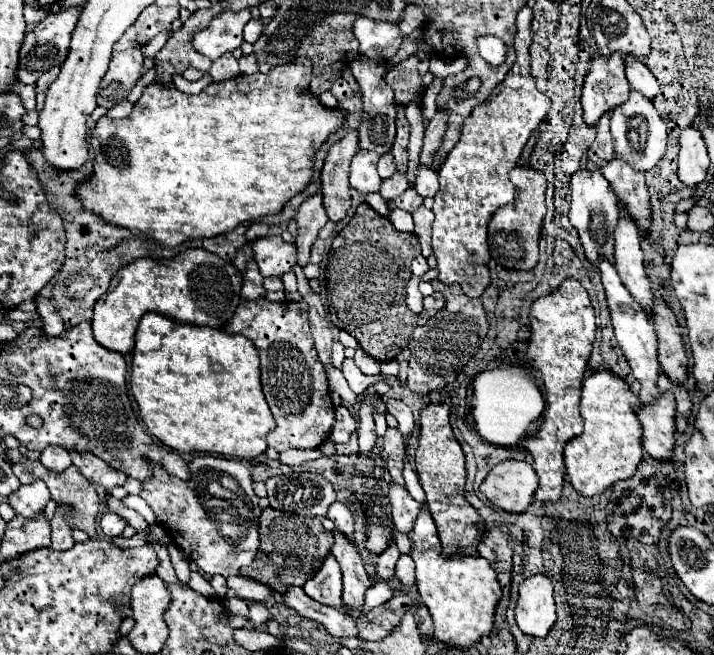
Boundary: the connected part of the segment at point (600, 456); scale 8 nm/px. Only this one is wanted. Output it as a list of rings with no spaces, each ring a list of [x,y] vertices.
[[[596,371],[584,379],[580,401],[584,433],[570,439],[564,451],[566,473],[580,495],[594,497],[612,483],[634,475],[642,461],[642,425],[636,417],[638,405],[640,399],[632,393],[630,385],[612,371]]]

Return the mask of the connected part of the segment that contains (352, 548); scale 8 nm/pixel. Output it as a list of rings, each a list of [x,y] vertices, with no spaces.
[[[334,531],[334,537],[336,541],[330,555],[338,561],[342,571],[342,583],[344,583],[342,605],[350,611],[362,611],[364,593],[372,585],[372,581],[364,569],[356,543],[352,543],[346,535],[340,535],[340,531]]]

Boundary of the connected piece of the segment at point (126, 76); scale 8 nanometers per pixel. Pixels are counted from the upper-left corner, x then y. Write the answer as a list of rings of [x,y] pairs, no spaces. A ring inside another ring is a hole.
[[[128,49],[128,51],[114,51],[112,61],[108,67],[108,73],[104,75],[100,87],[98,87],[98,97],[96,103],[98,107],[112,109],[120,101],[124,101],[130,93],[130,89],[136,85],[142,69],[142,51],[140,49]]]

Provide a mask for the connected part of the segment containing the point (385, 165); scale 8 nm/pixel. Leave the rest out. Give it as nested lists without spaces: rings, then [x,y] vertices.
[[[392,153],[382,155],[380,161],[378,161],[378,173],[380,173],[380,177],[382,177],[382,179],[390,179],[390,177],[394,175],[394,171],[396,171],[396,165],[394,165]]]

